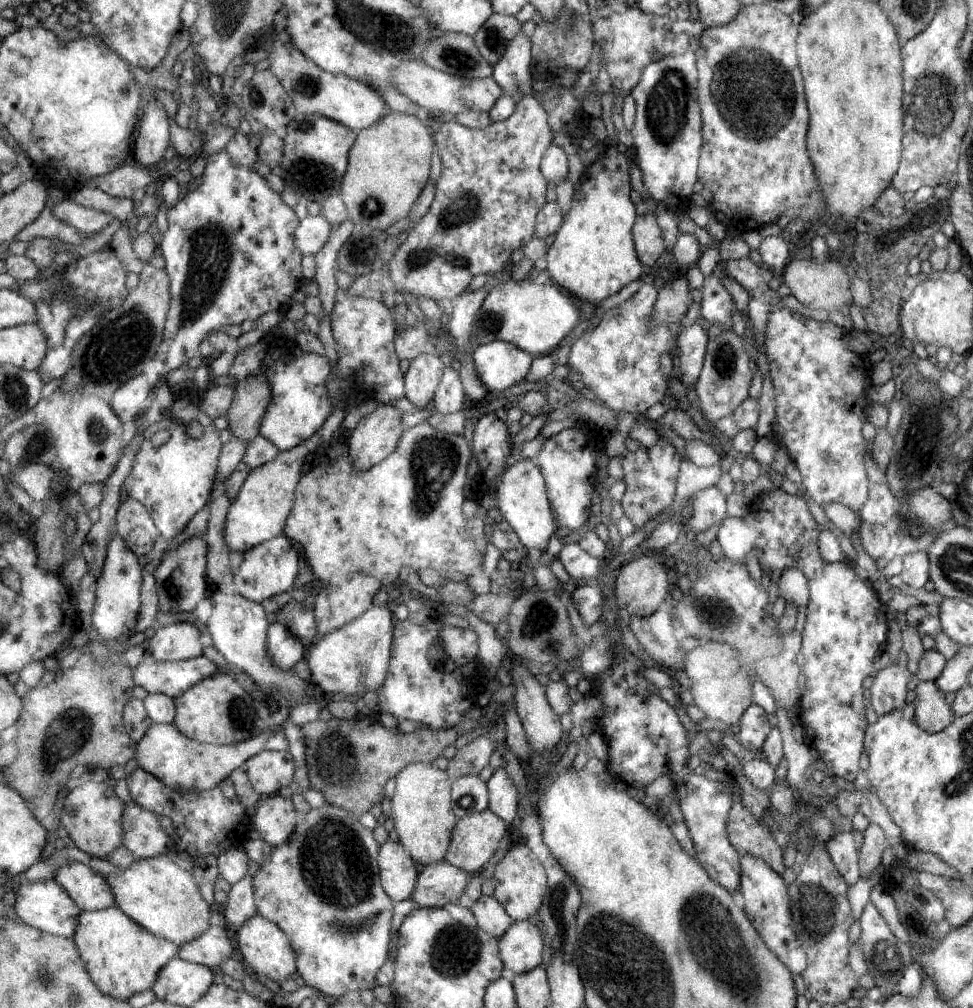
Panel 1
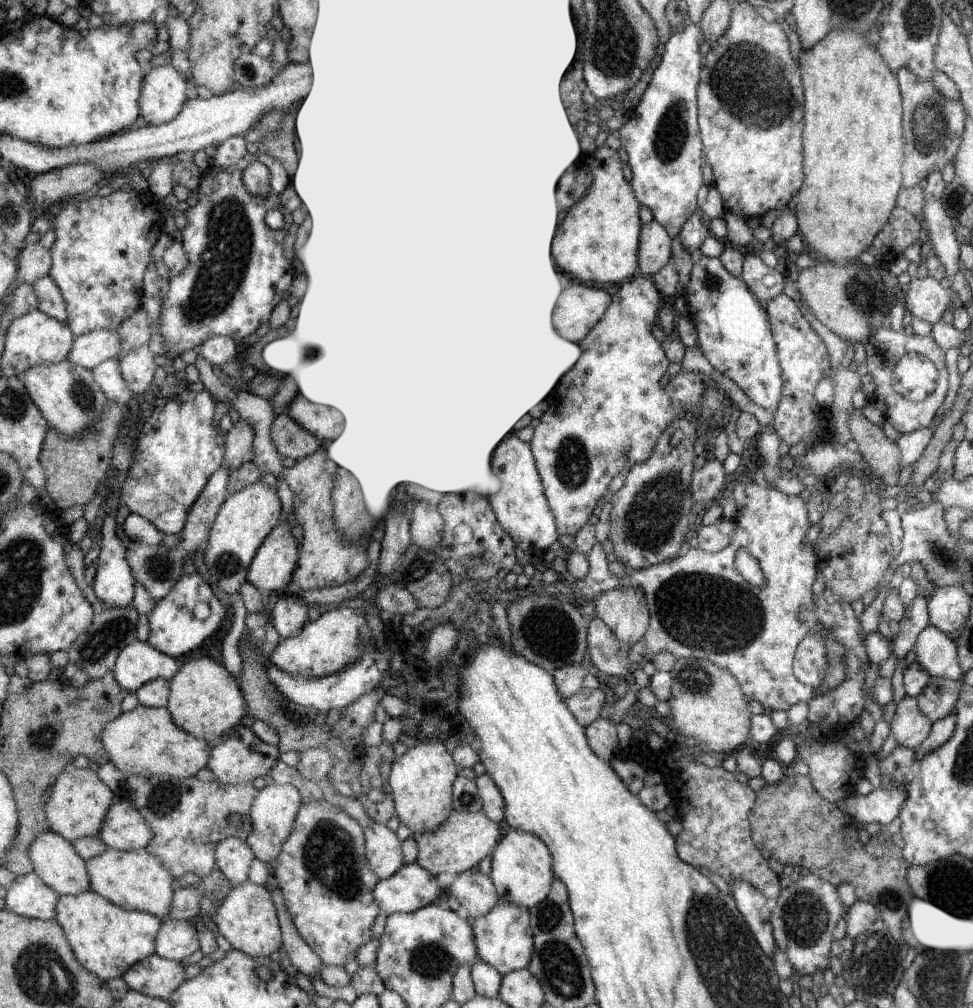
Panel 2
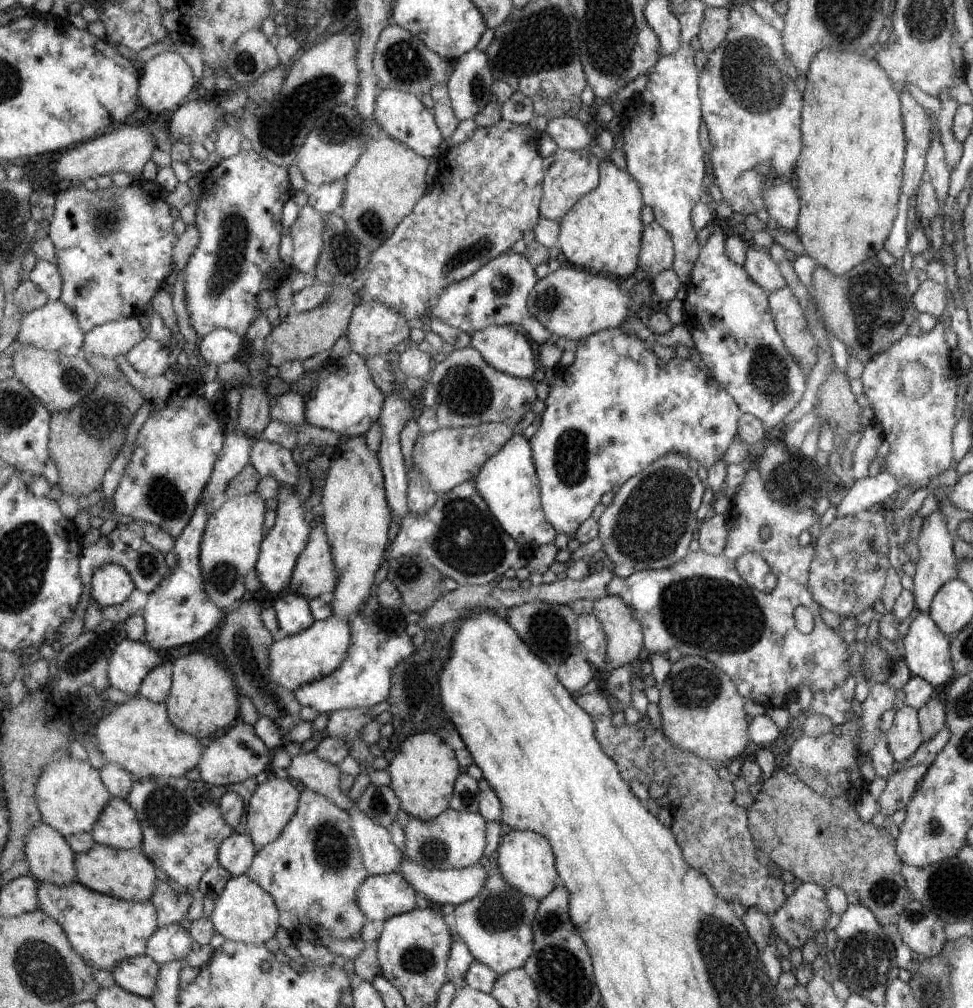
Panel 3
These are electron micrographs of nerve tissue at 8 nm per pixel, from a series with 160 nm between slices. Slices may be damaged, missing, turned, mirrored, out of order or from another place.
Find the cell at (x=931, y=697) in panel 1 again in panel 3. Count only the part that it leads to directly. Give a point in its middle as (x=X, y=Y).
(x=904, y=737)

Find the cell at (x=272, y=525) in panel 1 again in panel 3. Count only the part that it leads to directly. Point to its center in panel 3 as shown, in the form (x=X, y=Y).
(x=234, y=536)

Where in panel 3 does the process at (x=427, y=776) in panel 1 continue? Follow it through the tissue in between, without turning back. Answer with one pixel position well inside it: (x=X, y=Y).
(x=424, y=773)

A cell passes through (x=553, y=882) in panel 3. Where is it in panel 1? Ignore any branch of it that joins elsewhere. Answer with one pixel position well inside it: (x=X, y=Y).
(x=520, y=882)

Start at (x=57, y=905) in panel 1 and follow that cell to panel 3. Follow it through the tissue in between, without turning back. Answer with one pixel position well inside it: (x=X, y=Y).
(x=22, y=896)

